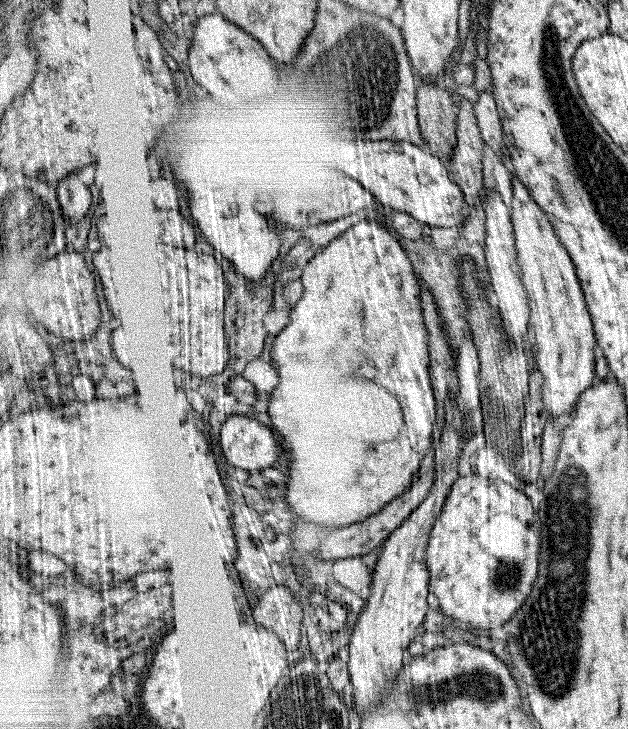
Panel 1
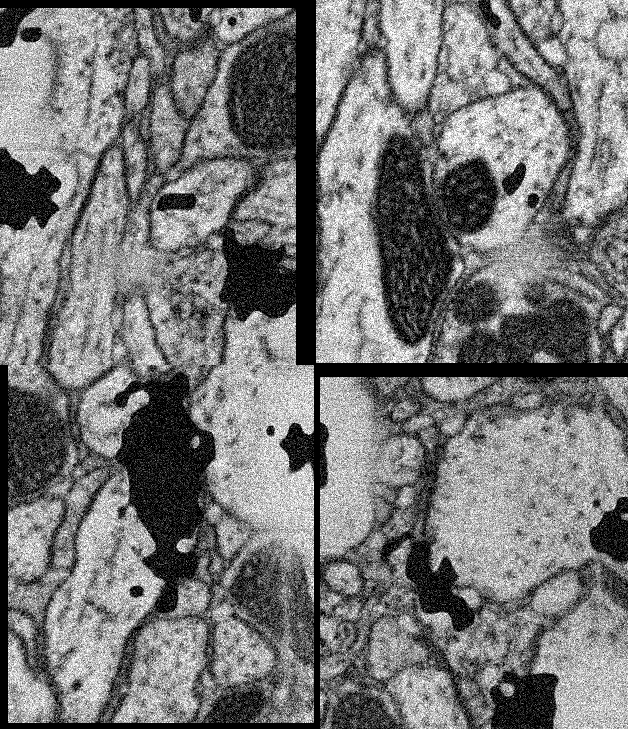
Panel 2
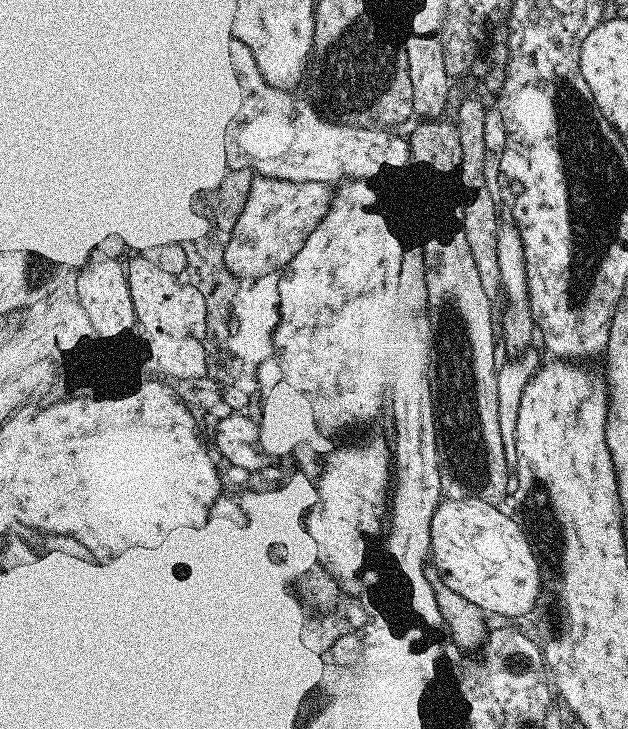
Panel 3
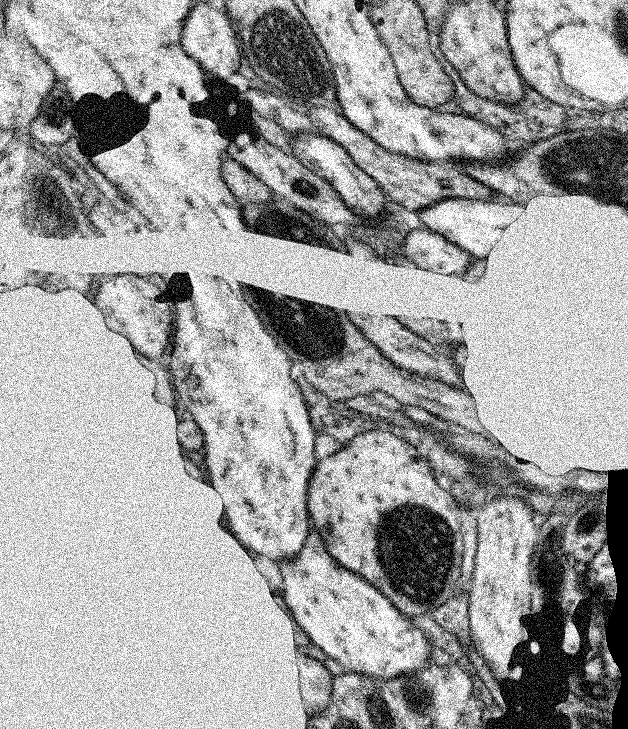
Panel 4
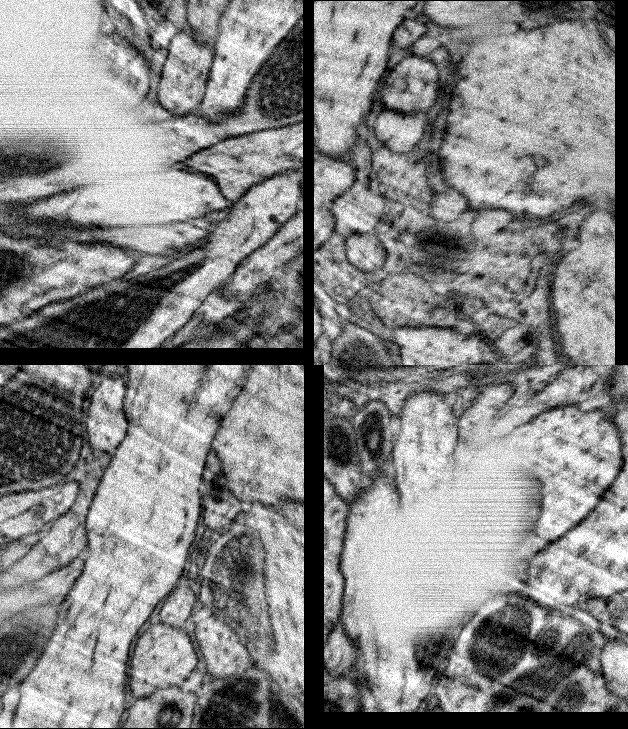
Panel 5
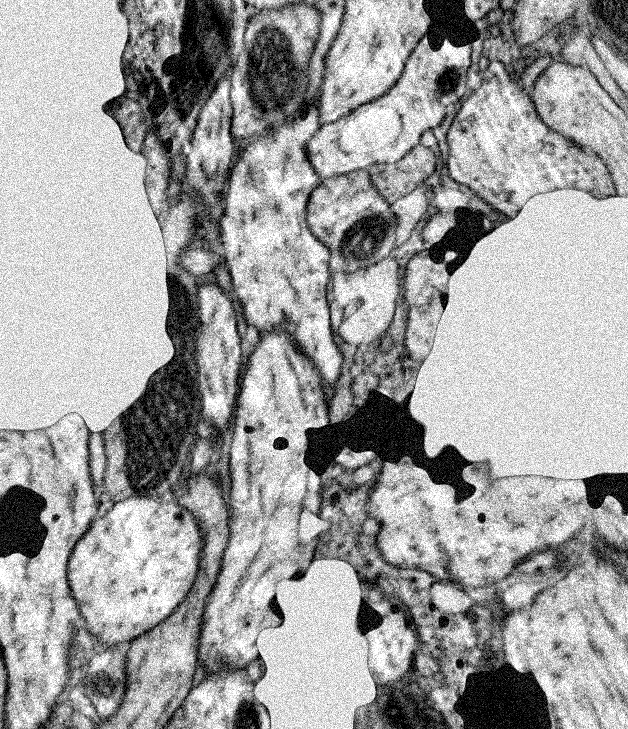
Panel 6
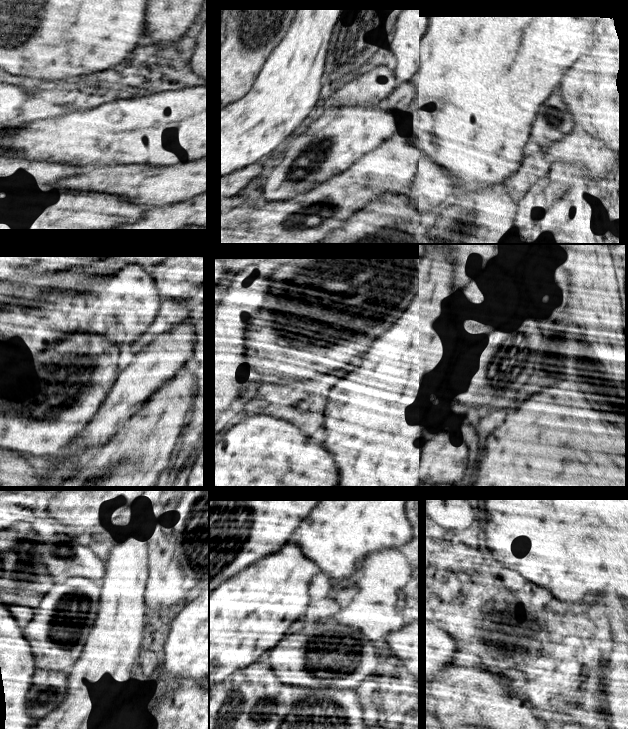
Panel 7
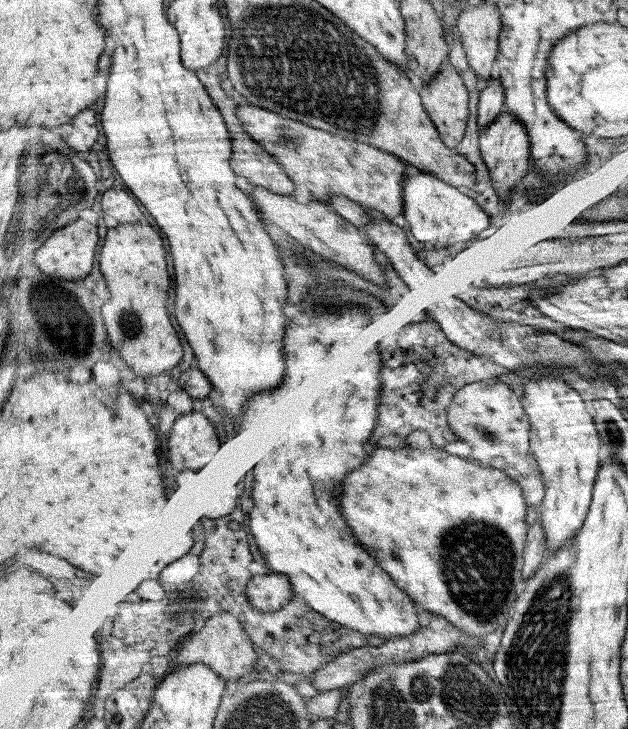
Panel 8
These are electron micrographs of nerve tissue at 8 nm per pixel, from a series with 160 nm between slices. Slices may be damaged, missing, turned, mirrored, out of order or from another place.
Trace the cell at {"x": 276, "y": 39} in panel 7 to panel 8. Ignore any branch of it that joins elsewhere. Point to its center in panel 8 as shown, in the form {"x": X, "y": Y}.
{"x": 446, "y": 101}

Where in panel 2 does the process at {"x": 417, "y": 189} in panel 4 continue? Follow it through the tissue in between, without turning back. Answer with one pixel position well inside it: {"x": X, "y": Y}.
{"x": 17, "y": 542}

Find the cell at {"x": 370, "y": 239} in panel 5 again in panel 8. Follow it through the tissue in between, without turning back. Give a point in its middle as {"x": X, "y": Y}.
{"x": 267, "y": 592}

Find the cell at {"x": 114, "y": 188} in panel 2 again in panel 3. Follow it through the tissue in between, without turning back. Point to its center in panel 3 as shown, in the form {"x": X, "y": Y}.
{"x": 518, "y": 330}

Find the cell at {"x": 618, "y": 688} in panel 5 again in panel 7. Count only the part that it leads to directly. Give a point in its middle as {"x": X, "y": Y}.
{"x": 333, "y": 658}

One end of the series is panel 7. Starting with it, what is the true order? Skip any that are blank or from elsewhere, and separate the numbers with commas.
7, 4, 5, 8, 2, 1, 3, 6

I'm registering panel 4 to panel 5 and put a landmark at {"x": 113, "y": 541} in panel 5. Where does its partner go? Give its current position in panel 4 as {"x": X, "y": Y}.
{"x": 208, "y": 160}

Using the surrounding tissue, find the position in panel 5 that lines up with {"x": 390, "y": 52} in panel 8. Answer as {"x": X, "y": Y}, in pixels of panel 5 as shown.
{"x": 228, "y": 60}

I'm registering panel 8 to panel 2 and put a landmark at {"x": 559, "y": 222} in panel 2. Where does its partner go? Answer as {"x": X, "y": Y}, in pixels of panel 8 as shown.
{"x": 403, "y": 608}

